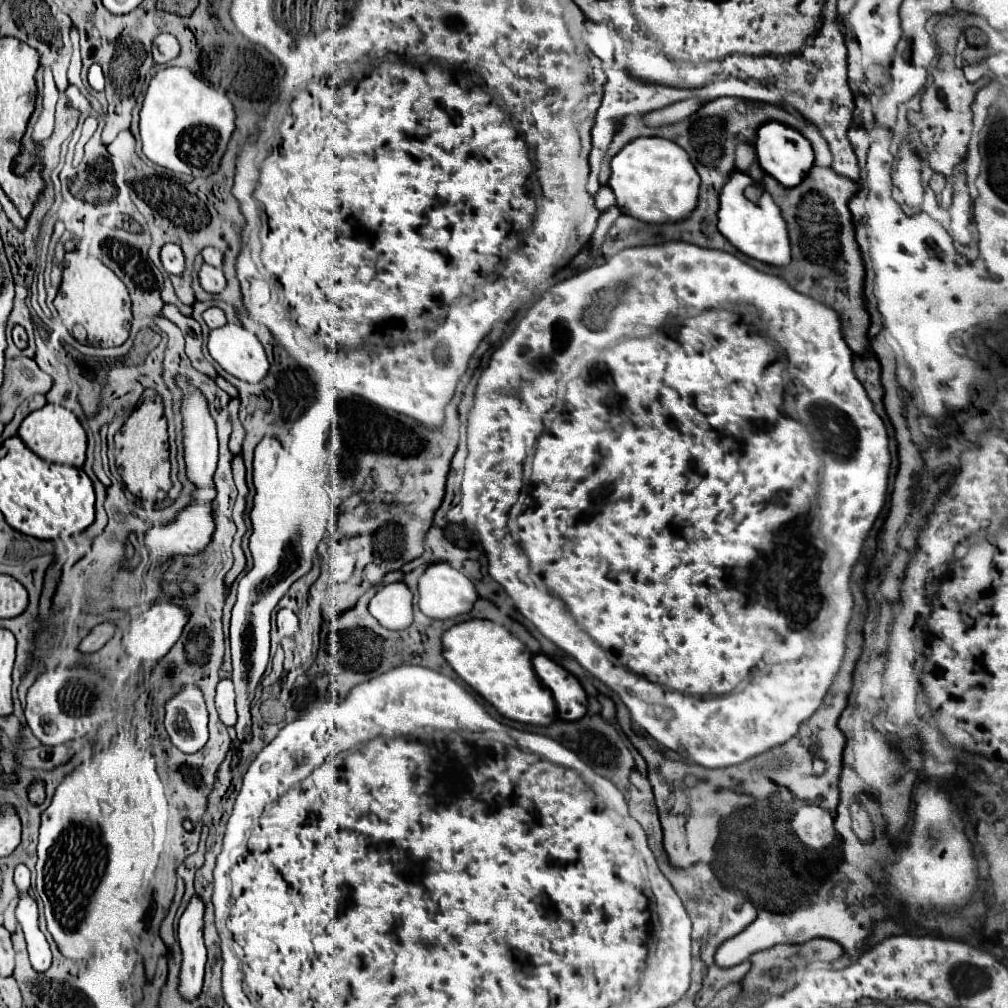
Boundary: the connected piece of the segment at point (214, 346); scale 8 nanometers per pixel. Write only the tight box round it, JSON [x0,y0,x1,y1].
[208,323,270,383]

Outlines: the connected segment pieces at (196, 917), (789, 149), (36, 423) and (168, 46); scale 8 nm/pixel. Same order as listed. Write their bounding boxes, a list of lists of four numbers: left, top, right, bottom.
[[178,895,206,999],[756,121,814,187],[18,405,86,467],[152,33,180,65]]

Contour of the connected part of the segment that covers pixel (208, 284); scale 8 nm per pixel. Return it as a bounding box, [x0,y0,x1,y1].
[200,265,226,293]

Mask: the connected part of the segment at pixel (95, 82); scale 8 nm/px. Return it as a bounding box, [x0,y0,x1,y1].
[88,63,104,91]

